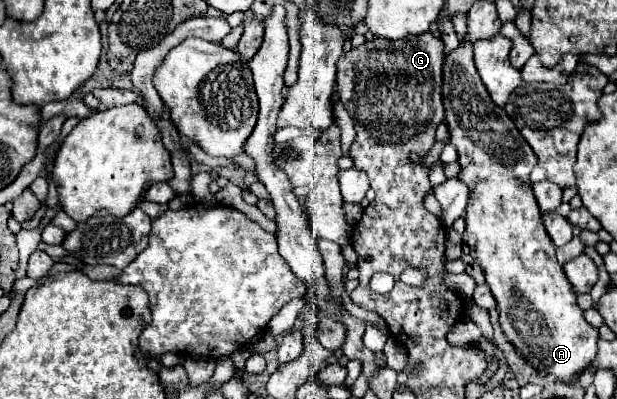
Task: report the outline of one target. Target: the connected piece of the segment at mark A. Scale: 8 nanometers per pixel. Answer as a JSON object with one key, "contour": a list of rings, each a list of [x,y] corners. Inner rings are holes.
{"contour":[[[460,45],[460,49],[444,59],[442,97],[446,107],[446,123],[450,129],[450,143],[456,145],[458,161],[462,165],[458,179],[462,179],[470,189],[464,239],[470,247],[470,255],[482,267],[494,299],[498,301],[500,327],[508,343],[518,349],[524,359],[538,371],[554,375],[560,383],[572,383],[574,377],[588,369],[594,361],[594,355],[598,353],[596,341],[600,335],[598,329],[584,319],[584,311],[576,303],[576,293],[556,259],[554,243],[550,243],[550,237],[542,227],[542,213],[530,185],[530,171],[536,165],[536,155],[518,133],[514,121],[506,115],[506,111],[492,103],[472,59],[468,59],[468,63],[460,59],[462,53],[464,45]]]}

